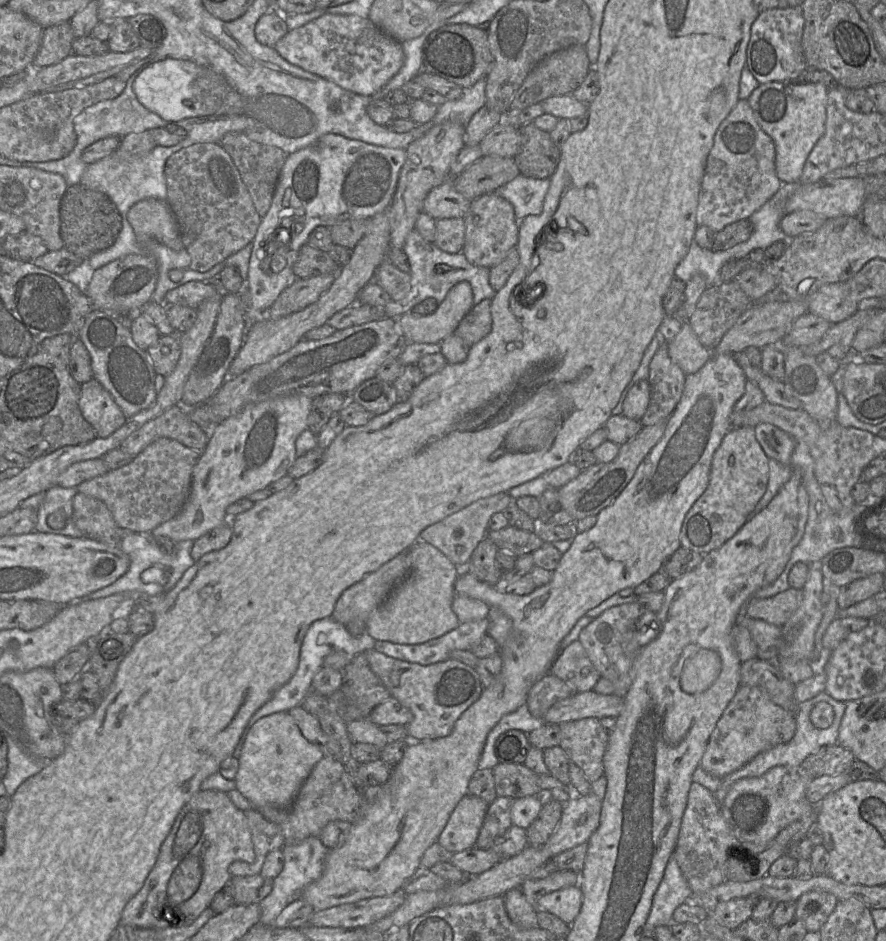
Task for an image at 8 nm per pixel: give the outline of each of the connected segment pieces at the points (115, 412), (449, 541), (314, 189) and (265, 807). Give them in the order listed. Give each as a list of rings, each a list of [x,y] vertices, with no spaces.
[[[95,379],[81,385],[79,410],[98,438],[107,438],[127,421],[110,393]]]
[[[508,492],[499,493],[473,502],[445,519],[428,526],[419,535],[419,540],[440,550],[452,563],[464,568],[478,544],[487,536],[488,522],[492,515],[503,512],[514,503]]]
[[[333,133],[325,134],[313,145],[287,155],[280,172],[271,206],[266,215],[262,217],[257,233],[252,241],[252,251],[249,261],[248,276],[245,281],[245,290],[249,293],[250,305],[255,315],[260,315],[260,317],[265,316],[266,311],[273,305],[280,294],[297,279],[293,272],[293,264],[298,257],[300,248],[307,243],[310,233],[317,226],[331,227],[347,219],[371,219],[375,215],[388,209],[396,192],[400,170],[405,163],[405,158],[406,149],[377,146]]]
[[[277,712],[256,721],[248,731],[239,767],[234,778],[237,790],[246,797],[265,819],[280,825],[288,818],[301,786],[323,752],[301,733],[288,712]]]

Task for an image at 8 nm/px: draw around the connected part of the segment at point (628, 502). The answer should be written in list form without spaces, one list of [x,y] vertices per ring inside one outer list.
[[[713,355],[693,374],[685,376],[680,401],[666,420],[663,437],[638,466],[634,476],[613,503],[597,514],[596,524],[589,530],[577,533],[570,548],[561,556],[552,572],[549,583],[528,595],[515,595],[478,580],[473,574],[461,570],[454,590],[456,595],[481,600],[496,607],[511,618],[512,630],[500,649],[502,668],[495,681],[484,688],[479,699],[464,711],[455,722],[452,732],[433,740],[412,740],[404,756],[391,769],[388,780],[382,784],[373,800],[364,806],[362,815],[351,824],[346,841],[329,849],[321,877],[309,884],[299,898],[309,903],[315,911],[370,897],[382,897],[401,890],[403,882],[420,866],[425,850],[437,841],[459,801],[468,793],[468,785],[478,770],[479,759],[490,730],[506,714],[526,704],[529,690],[545,674],[561,650],[561,642],[577,621],[600,603],[630,587],[635,588],[662,568],[668,558],[680,547],[680,530],[683,520],[706,490],[709,483],[713,454],[724,436],[732,428],[734,405],[745,391],[746,377],[733,355]]]

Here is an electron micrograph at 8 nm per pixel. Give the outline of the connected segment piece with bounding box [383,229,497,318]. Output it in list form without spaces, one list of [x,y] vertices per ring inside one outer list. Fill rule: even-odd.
[[[415,229],[407,236],[403,251],[407,255],[410,265],[411,290],[403,299],[391,300],[383,307],[384,314],[387,317],[398,318],[410,313],[415,305],[427,298],[434,298],[440,305],[449,290],[462,281],[467,281],[471,285],[474,305],[479,304],[484,299],[493,299],[497,293],[489,282],[490,268],[469,263],[462,252],[451,254],[442,251],[435,244],[426,241]]]

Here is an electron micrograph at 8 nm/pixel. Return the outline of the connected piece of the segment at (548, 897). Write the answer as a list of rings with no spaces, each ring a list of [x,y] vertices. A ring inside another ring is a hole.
[[[578,885],[569,886],[543,895],[536,907],[554,914],[564,923],[571,925],[580,913],[583,894]]]

